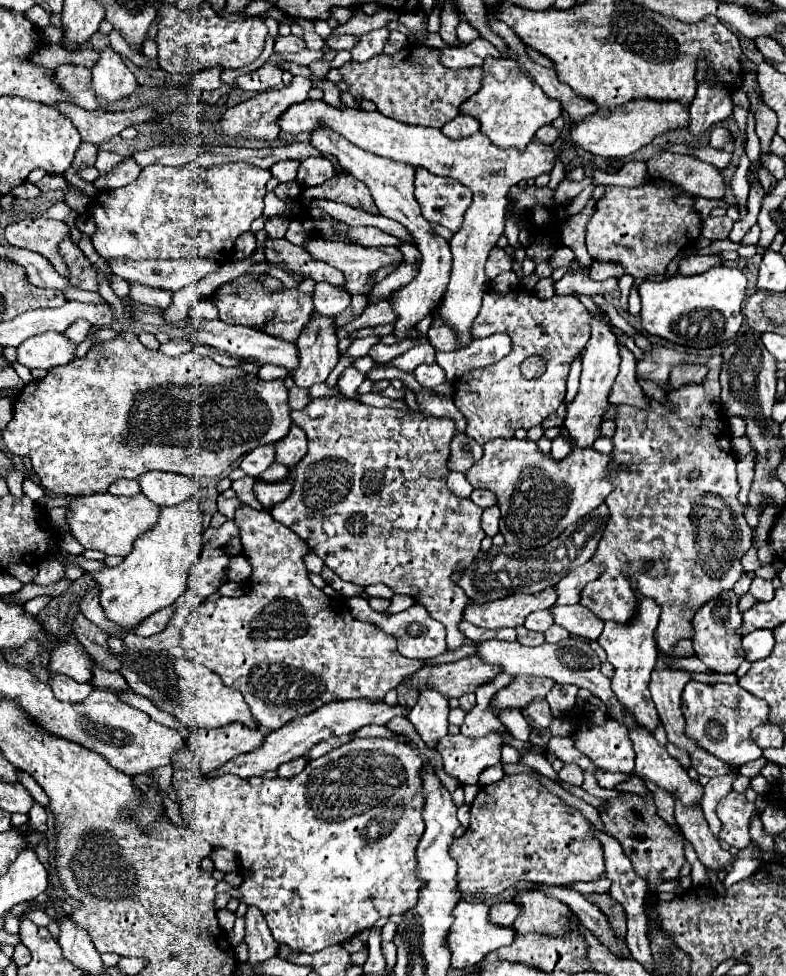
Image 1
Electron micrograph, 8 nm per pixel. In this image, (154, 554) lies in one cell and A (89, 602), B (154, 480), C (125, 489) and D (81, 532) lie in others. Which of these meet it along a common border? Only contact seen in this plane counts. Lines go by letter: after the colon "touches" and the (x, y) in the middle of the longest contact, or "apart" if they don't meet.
A: touches (104, 612)
B: touches (179, 503)
C: apart
D: touches (144, 533)

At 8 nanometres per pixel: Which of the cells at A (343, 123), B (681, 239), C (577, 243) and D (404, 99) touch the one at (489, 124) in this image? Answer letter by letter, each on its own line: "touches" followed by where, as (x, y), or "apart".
A: touches (504, 148)
B: apart
C: apart
D: touches (474, 92)

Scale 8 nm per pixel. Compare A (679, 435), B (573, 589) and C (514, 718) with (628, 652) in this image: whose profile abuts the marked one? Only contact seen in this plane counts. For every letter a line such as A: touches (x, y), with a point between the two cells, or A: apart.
A: touches (637, 616)
B: apart
C: apart

